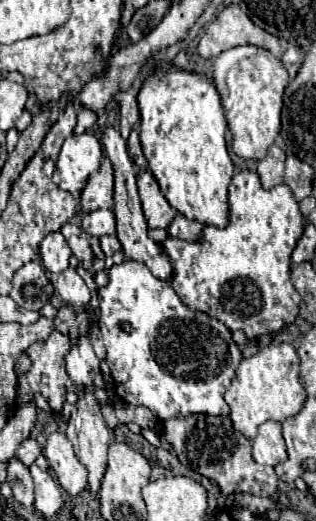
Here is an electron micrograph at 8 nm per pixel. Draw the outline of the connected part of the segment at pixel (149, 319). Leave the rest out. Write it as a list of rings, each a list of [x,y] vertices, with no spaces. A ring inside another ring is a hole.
[[[133,260],[111,266],[109,284],[99,290],[99,308],[99,328],[107,352],[105,360],[115,380],[115,394],[123,402],[149,408],[159,422],[191,414],[229,414],[223,392],[233,380],[235,368],[241,362],[241,352],[225,324],[203,312],[187,308],[165,280],[155,278],[143,262]],[[121,322],[129,322],[135,330],[131,334],[125,334],[119,328]]]

